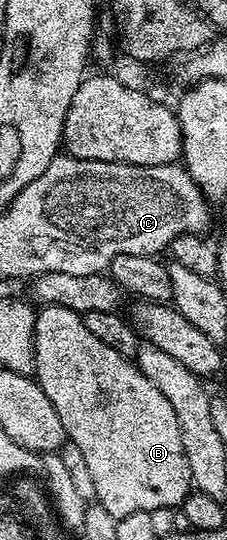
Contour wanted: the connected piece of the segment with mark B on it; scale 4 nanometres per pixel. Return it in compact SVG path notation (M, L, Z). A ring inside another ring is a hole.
M49 303L35 312L35 370L33 378L40 389L53 401L57 417L65 429L68 440L85 456L85 465L93 476L95 499L117 521L126 521L131 513L148 511L159 513L166 507L182 508L193 491L189 473L189 457L181 445L181 429L173 405L157 390L157 385L141 373L141 369L128 356L109 349L105 341L93 337L85 329L83 316L73 309Z

